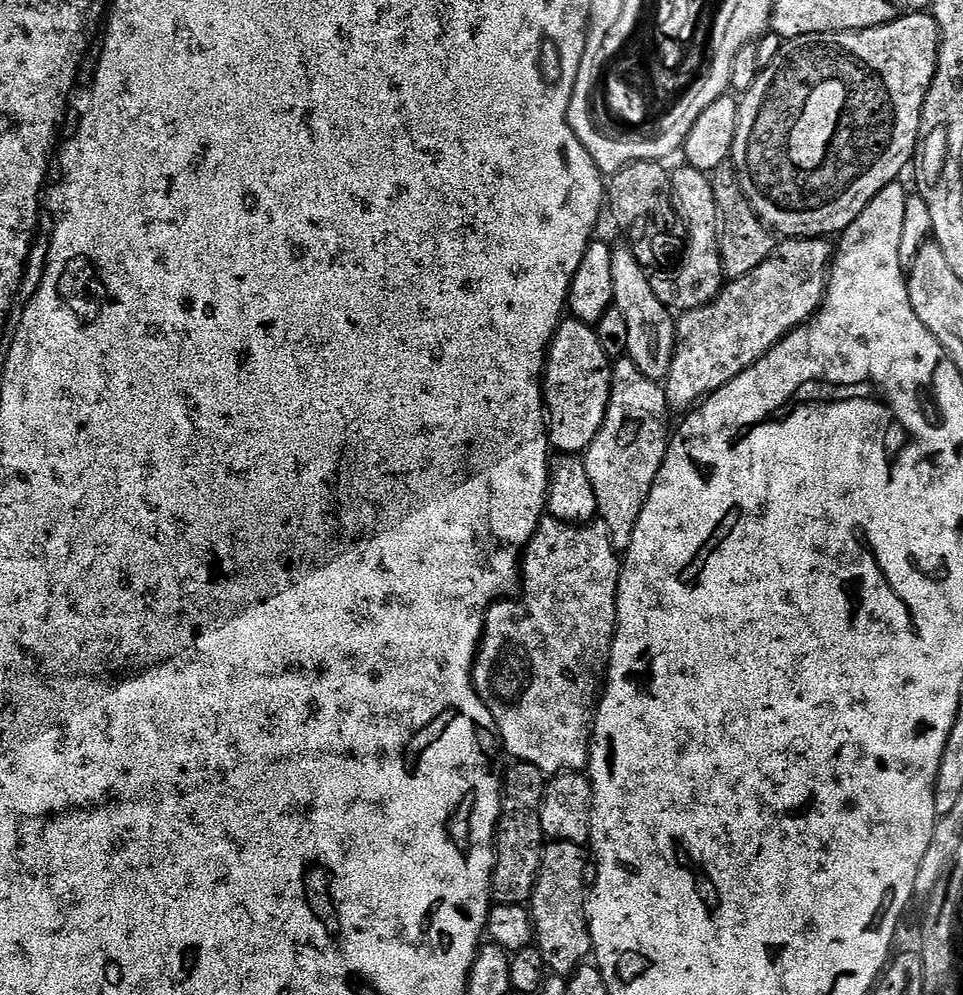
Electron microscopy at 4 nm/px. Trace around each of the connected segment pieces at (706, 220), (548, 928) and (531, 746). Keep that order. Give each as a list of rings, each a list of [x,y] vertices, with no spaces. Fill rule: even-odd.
[[[682,164],[680,168],[673,169],[671,178],[673,209],[679,217],[682,215],[686,220],[688,240],[686,236],[686,245],[682,254],[684,260],[674,278],[671,278],[668,274],[662,274],[658,277],[654,276],[652,281],[655,296],[664,304],[665,308],[674,312],[685,312],[704,308],[705,305],[711,304],[719,296],[723,288],[724,263],[719,249],[720,215],[716,198],[713,194],[711,179],[705,173],[694,170],[693,167],[687,164]]]
[[[565,840],[543,845],[540,876],[536,879],[535,890],[532,891],[530,911],[534,944],[540,949],[549,973],[571,977],[593,955],[592,935],[588,929],[586,911],[586,885],[589,880],[590,856],[581,845]]]
[[[545,519],[542,526],[532,535],[532,541],[524,549],[522,557],[522,591],[515,598],[501,598],[488,610],[484,618],[484,634],[472,666],[472,685],[480,695],[480,701],[488,707],[496,723],[498,739],[505,753],[509,752],[524,764],[533,764],[535,771],[563,774],[583,773],[588,767],[588,749],[592,747],[592,725],[596,715],[598,697],[602,692],[602,681],[608,671],[608,659],[612,653],[612,639],[616,637],[616,595],[620,581],[622,560],[617,549],[612,547],[612,536],[603,522],[587,526],[561,524],[559,520]]]

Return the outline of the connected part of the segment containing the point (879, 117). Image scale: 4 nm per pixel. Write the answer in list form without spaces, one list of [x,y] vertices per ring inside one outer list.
[[[913,11],[901,15],[888,24],[879,24],[862,30],[845,32],[823,32],[809,36],[797,36],[780,45],[778,58],[770,66],[761,68],[759,78],[750,86],[750,90],[739,97],[740,113],[738,126],[732,143],[731,167],[736,173],[736,182],[748,205],[756,211],[756,217],[767,224],[773,233],[784,238],[832,238],[842,234],[856,221],[858,214],[886,186],[901,179],[900,171],[913,163],[916,155],[916,143],[920,137],[920,115],[930,90],[930,82],[936,77],[936,63],[940,49],[940,31],[936,19],[927,11]]]

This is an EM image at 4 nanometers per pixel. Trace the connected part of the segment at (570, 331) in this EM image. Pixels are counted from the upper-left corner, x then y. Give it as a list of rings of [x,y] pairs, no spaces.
[[[568,318],[557,328],[542,373],[548,442],[557,453],[583,454],[594,442],[610,402],[612,365],[598,342],[595,327]]]

